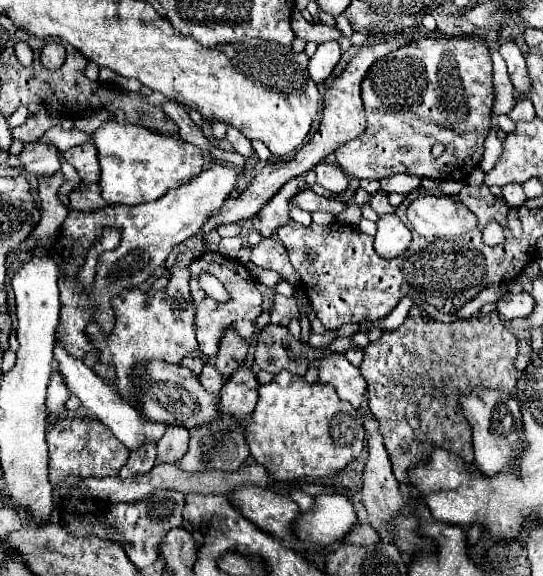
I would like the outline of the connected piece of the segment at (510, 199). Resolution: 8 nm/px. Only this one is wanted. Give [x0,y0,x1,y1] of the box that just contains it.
[502,183,526,207]

